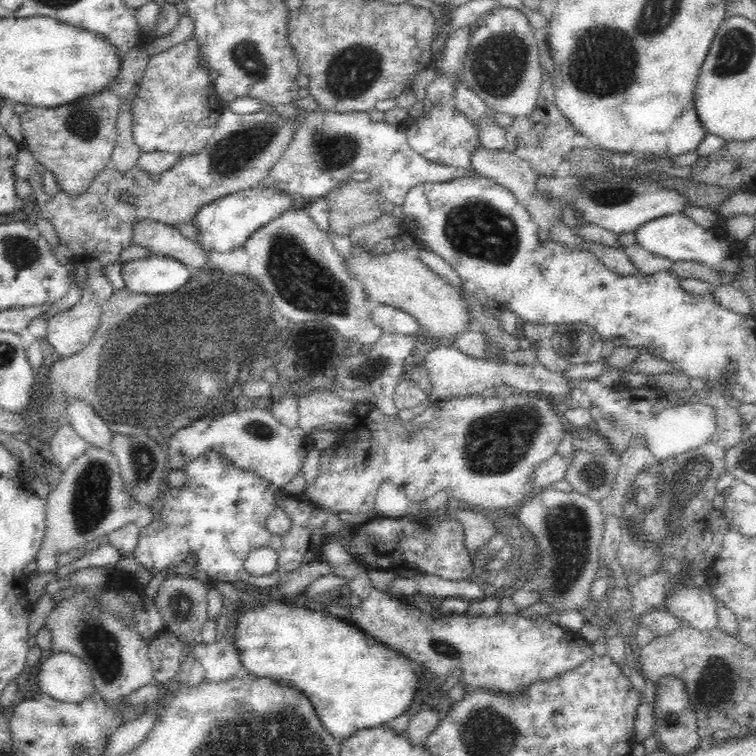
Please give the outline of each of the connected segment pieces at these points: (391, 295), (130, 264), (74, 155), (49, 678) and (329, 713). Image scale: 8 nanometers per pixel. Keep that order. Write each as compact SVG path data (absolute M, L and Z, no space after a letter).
M358 246L350 250L348 258L342 258L342 268L362 284L362 288L375 304L386 304L410 313L417 318L420 332L445 343L455 340L456 334L469 328L471 306L452 285L436 272L426 268L418 257L418 250L396 248L388 254L372 254L371 248Z
M148 255L126 261L121 275L126 288L136 294L170 294L181 289L193 276L182 261L166 255Z
M110 89L104 90L96 97L84 97L80 102L71 102L56 108L29 106L27 111L20 115L23 145L30 151L33 162L40 163L46 170L51 171L62 191L66 191L68 195L78 195L105 165L110 164L112 149L116 144L116 124L120 106L121 101Z
M69 651L44 652L33 689L64 702L76 702L94 690L88 666Z
M271 598L263 599L262 603L237 616L236 647L245 671L284 679L286 683L294 682L294 687L309 696L322 724L338 745L354 730L380 726L404 715L414 700L422 674L426 673L426 667L418 660L402 655L398 648L382 643L377 636L366 633L348 620Z

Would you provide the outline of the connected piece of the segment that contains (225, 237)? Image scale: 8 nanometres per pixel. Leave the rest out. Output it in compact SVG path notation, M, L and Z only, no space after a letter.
M262 183L258 187L248 187L245 190L228 194L217 201L210 202L210 205L198 211L198 222L194 226L198 227L202 234L196 238L197 244L206 249L208 260L211 253L230 253L235 250L244 249L246 240L262 226L268 222L280 218L287 210L295 208L296 200L292 198L288 191L282 188L265 188Z

